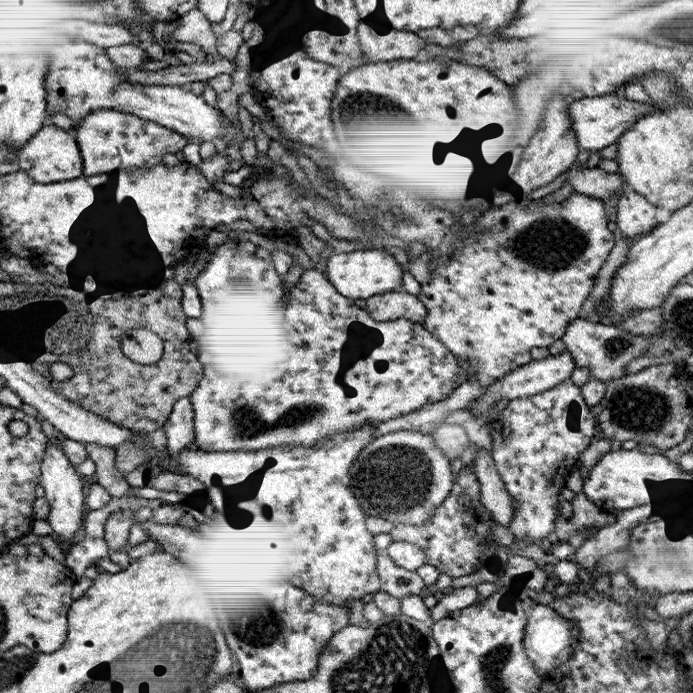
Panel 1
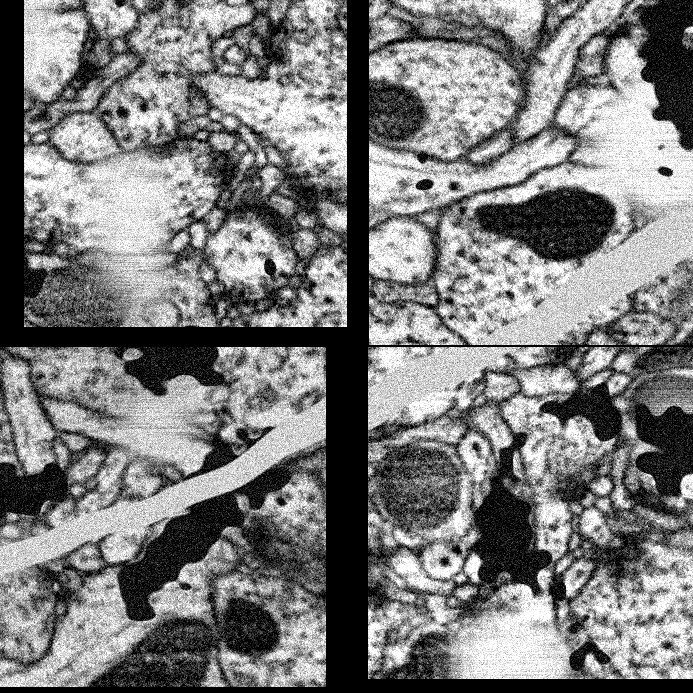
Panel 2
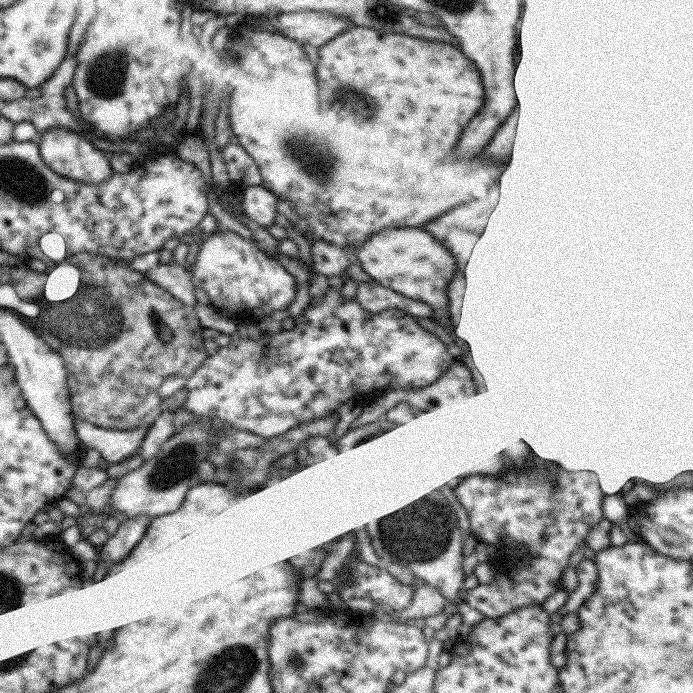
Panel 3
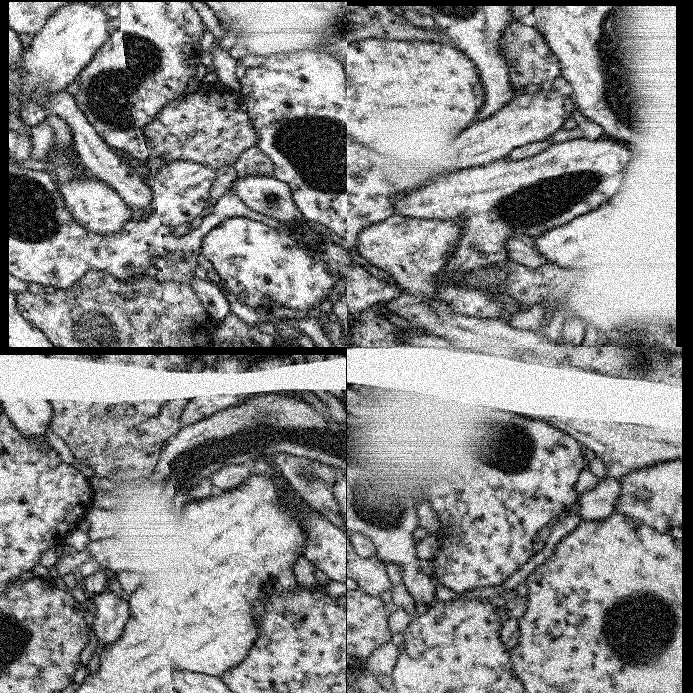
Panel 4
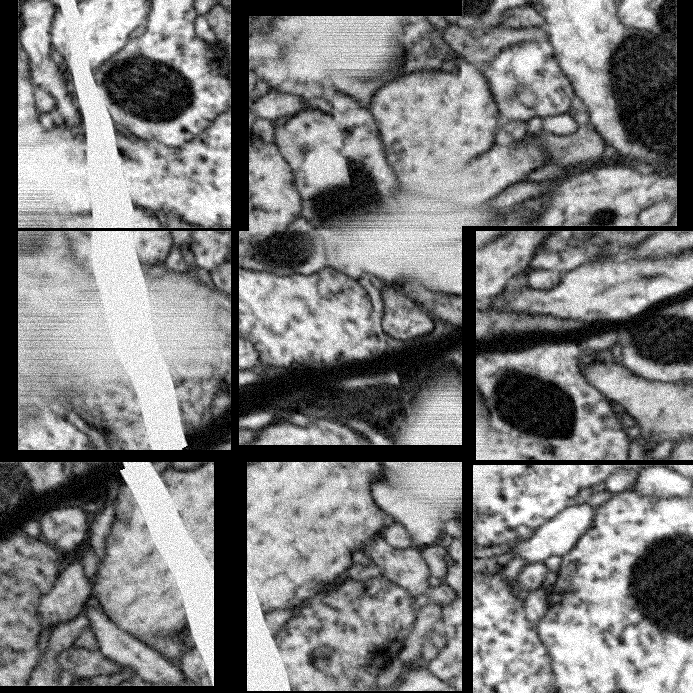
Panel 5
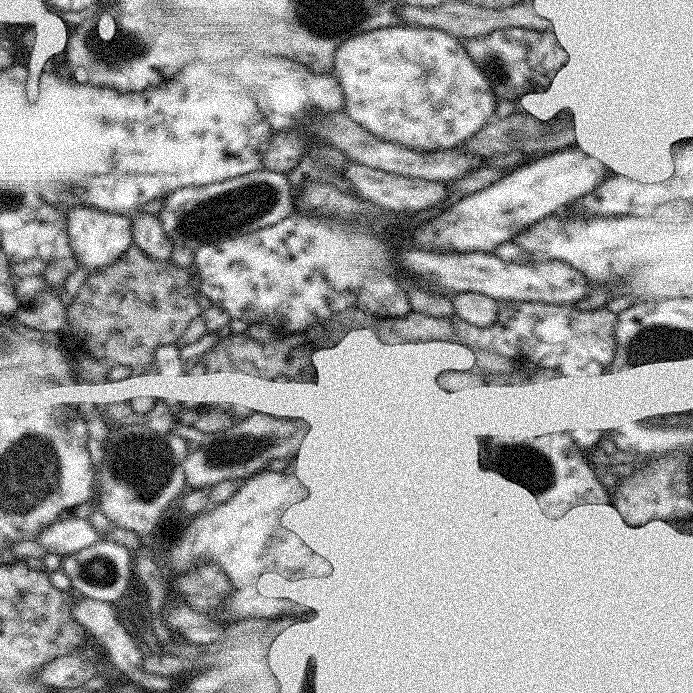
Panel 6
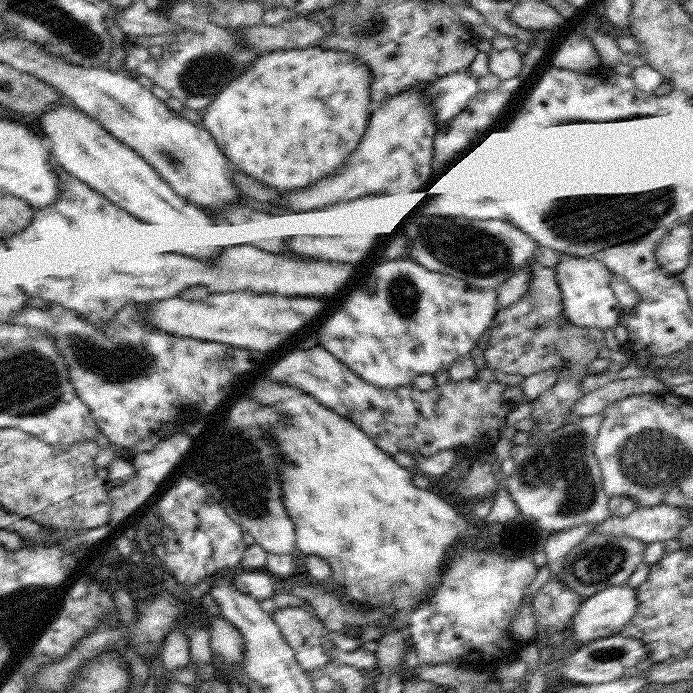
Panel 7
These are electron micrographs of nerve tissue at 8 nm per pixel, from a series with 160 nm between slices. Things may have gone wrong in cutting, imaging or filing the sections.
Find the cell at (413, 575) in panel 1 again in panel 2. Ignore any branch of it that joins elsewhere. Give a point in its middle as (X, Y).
(404, 561)

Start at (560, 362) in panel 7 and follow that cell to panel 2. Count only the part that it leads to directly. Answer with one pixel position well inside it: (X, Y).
(98, 305)

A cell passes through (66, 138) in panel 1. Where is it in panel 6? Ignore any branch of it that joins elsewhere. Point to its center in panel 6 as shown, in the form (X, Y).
(99, 240)

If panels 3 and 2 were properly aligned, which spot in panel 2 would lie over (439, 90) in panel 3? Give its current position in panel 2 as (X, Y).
(471, 92)

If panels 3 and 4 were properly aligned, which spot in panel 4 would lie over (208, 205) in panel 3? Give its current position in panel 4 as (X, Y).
(217, 195)

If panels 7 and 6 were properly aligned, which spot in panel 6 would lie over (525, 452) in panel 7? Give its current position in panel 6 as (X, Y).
(167, 438)

